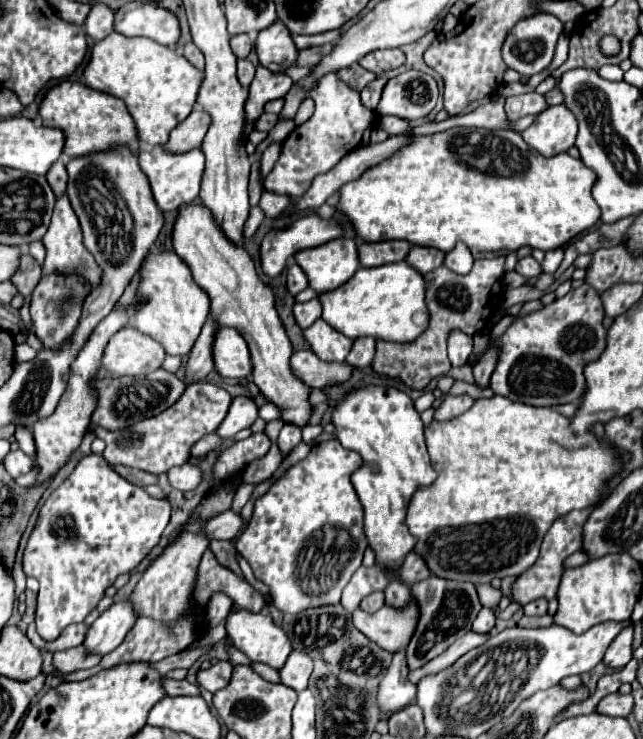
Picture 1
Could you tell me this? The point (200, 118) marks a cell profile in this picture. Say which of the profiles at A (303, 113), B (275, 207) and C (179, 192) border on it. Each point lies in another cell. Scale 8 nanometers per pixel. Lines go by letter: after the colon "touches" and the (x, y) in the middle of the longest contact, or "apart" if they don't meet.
A: apart
B: apart
C: touches (180, 151)

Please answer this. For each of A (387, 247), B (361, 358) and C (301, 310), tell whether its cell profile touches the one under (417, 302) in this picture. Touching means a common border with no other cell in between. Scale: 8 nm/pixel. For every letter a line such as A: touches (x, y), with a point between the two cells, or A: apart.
A: touches (381, 264)
B: touches (365, 336)
C: touches (321, 305)

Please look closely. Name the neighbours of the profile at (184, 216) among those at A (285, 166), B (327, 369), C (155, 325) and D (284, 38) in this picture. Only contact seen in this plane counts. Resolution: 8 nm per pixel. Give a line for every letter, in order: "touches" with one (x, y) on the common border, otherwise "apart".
A: apart
B: touches (296, 374)
C: touches (194, 280)
D: apart

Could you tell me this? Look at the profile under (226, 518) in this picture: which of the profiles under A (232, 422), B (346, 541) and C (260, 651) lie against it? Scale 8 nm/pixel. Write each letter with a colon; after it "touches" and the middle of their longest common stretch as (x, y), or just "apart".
A: apart
B: touches (242, 532)
C: apart

